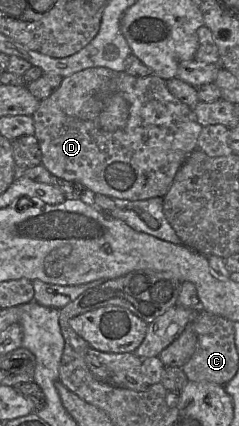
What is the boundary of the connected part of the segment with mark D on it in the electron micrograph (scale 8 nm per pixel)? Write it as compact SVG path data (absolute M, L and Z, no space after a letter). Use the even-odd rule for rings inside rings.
M93 67L79 71L63 78L60 87L48 98L40 101L38 108L32 115L34 120L34 137L38 140L42 153L42 165L53 175L70 182L79 182L93 194L102 194L110 198L125 199L130 201L147 200L154 197L164 197L170 189L174 177L191 153L198 148L198 137L203 126L197 121L193 110L173 96L166 84L166 80L155 74L147 77L134 77L125 71L114 71L104 67ZM119 92L129 104L129 119L123 129L107 132L99 125L99 115L103 108L103 99L110 93Z

